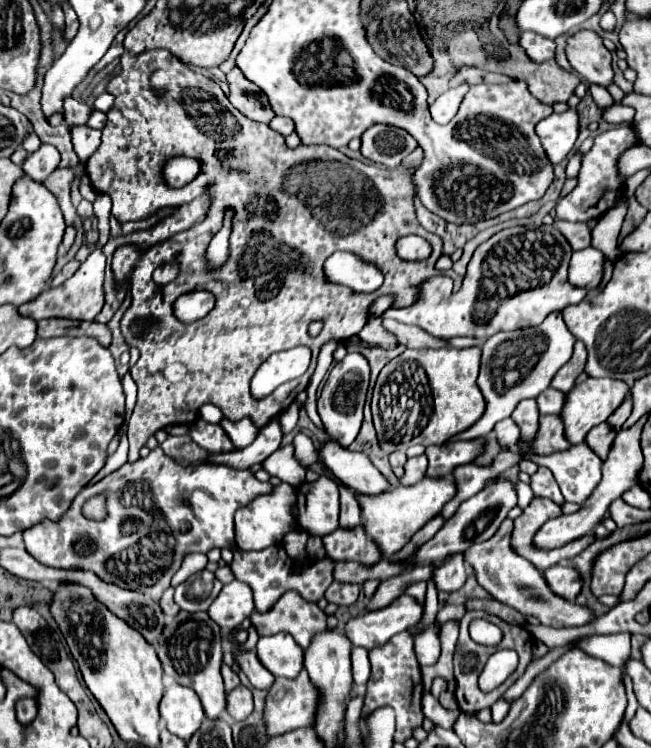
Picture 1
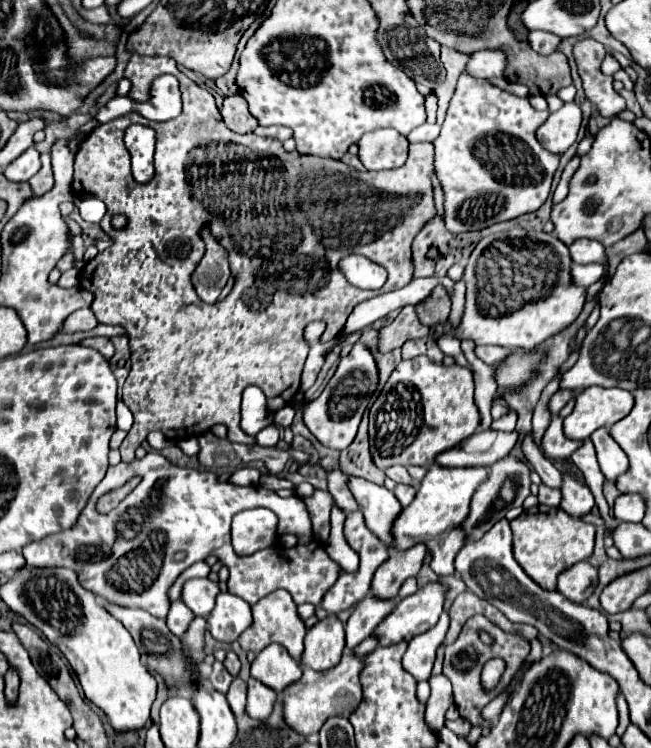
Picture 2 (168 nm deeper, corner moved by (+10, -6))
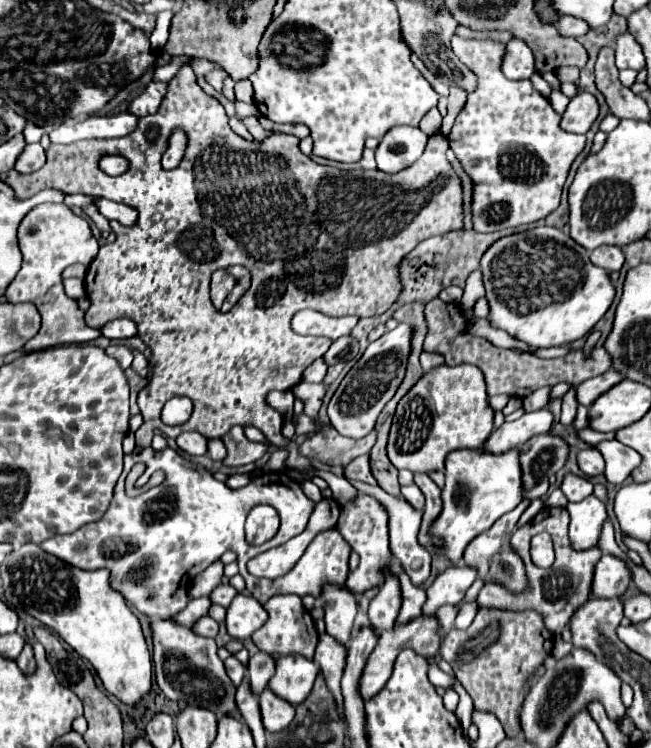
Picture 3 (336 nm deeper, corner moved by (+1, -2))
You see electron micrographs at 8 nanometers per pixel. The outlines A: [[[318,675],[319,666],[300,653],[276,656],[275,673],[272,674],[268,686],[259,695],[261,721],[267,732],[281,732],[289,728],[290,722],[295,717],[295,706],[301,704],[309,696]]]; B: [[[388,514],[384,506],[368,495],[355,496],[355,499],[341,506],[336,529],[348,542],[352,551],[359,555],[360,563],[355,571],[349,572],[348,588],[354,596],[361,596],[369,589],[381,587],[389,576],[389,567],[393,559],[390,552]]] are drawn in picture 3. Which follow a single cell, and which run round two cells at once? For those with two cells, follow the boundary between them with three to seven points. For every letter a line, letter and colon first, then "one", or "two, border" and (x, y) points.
A: two, border (266, 686), (280, 696), (294, 706)
B: one

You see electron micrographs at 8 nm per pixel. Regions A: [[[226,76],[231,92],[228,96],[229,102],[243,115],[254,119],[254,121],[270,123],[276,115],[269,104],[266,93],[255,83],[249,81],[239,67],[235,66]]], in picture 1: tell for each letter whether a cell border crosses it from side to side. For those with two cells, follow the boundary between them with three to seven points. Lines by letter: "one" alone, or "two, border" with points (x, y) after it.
A: one

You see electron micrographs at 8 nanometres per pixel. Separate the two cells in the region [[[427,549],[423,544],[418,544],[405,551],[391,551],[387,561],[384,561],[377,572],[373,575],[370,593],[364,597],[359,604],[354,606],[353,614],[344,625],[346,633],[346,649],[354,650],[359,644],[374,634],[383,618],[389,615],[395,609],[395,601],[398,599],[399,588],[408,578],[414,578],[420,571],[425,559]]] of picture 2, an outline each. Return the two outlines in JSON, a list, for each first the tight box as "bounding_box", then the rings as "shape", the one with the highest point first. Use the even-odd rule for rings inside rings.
[{"bounding_box":[370,544,427,601],"shape":[[[418,544],[405,551],[391,551],[373,575],[370,592],[376,600],[397,601],[399,588],[408,578],[414,578],[420,571],[427,549]]]},{"bounding_box":[344,592,395,650],"shape":[[[371,592],[354,606],[353,614],[344,625],[346,649],[354,650],[359,644],[374,634],[383,618],[395,609],[394,600],[376,600]]]}]

